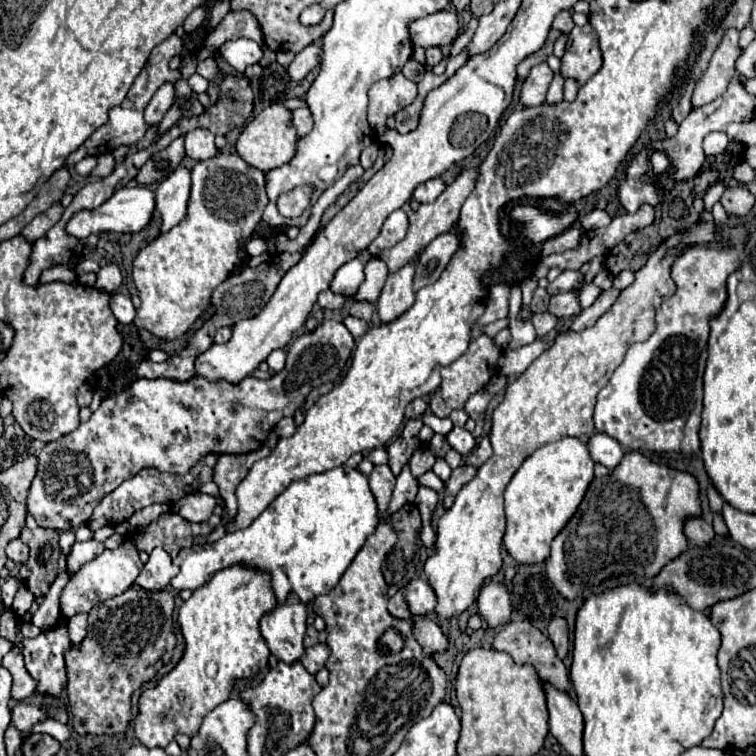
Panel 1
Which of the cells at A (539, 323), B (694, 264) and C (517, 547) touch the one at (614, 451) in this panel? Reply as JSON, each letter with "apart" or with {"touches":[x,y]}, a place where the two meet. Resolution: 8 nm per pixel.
{"A":"apart","B":{"touches":[612,438]},"C":{"touches":[589,451]}}

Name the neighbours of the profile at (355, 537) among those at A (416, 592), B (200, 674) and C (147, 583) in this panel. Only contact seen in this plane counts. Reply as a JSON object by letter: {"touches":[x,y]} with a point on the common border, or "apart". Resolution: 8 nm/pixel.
{"A":"apart","B":{"touches":[244,567]},"C":{"touches":[175,574]}}

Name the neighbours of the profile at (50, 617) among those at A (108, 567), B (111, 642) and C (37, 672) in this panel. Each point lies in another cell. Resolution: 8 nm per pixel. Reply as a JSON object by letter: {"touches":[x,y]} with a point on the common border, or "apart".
{"A":{"touches":[59,599]},"B":"apart","C":{"touches":[51,627]}}

